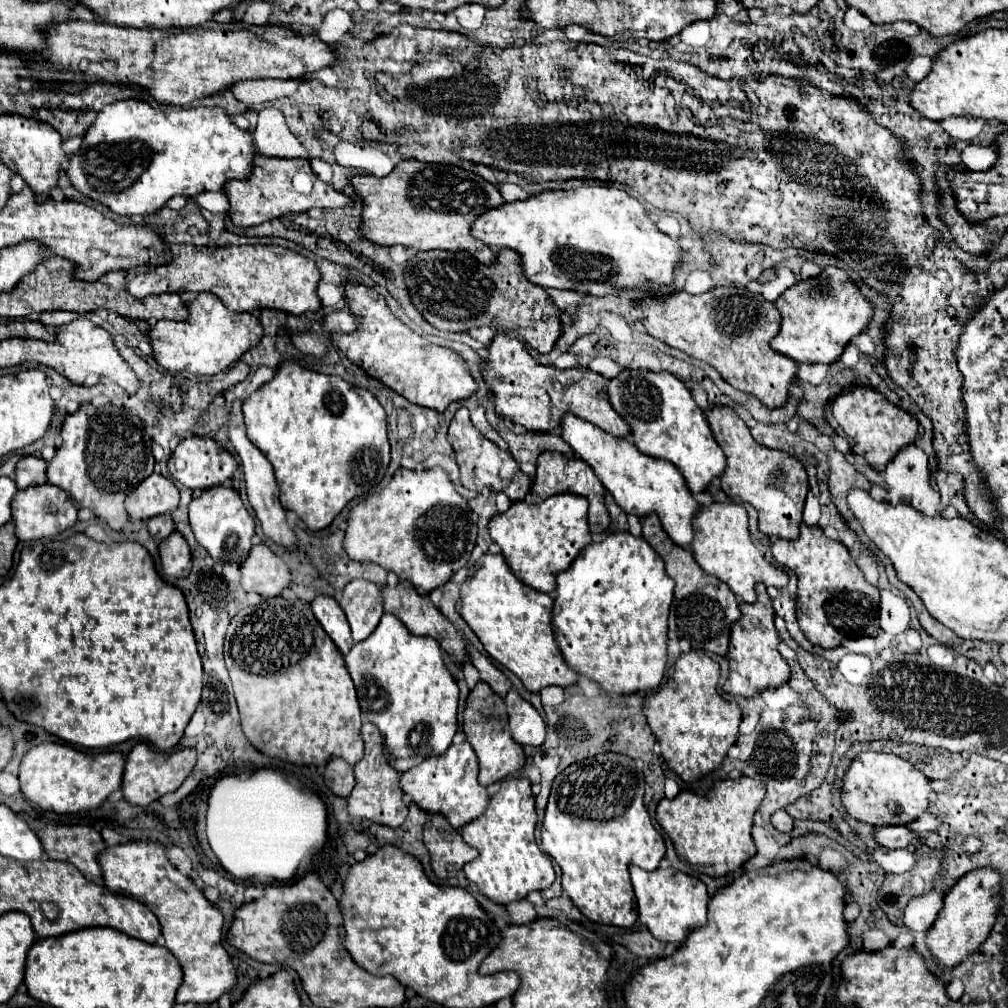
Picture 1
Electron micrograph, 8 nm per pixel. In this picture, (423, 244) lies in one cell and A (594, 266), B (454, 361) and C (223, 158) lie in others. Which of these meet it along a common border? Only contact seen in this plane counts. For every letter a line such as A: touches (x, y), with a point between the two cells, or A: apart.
A: touches (475, 221)
B: apart
C: apart

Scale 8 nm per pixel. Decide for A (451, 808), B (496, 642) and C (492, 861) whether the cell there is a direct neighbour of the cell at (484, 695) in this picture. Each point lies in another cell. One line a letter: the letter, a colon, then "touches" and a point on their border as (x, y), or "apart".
A: touches (477, 762)
B: apart
C: touches (508, 776)

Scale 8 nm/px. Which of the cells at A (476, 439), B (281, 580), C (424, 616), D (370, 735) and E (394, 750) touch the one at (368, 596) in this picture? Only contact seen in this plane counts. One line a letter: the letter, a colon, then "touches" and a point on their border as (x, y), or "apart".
A: apart
B: apart
C: touches (382, 601)
D: apart
E: touches (372, 630)

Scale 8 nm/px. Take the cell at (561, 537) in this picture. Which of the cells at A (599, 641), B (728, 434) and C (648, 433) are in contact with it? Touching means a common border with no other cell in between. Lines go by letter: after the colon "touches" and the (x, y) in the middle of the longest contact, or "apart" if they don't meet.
A: touches (568, 568)
B: apart
C: apart

